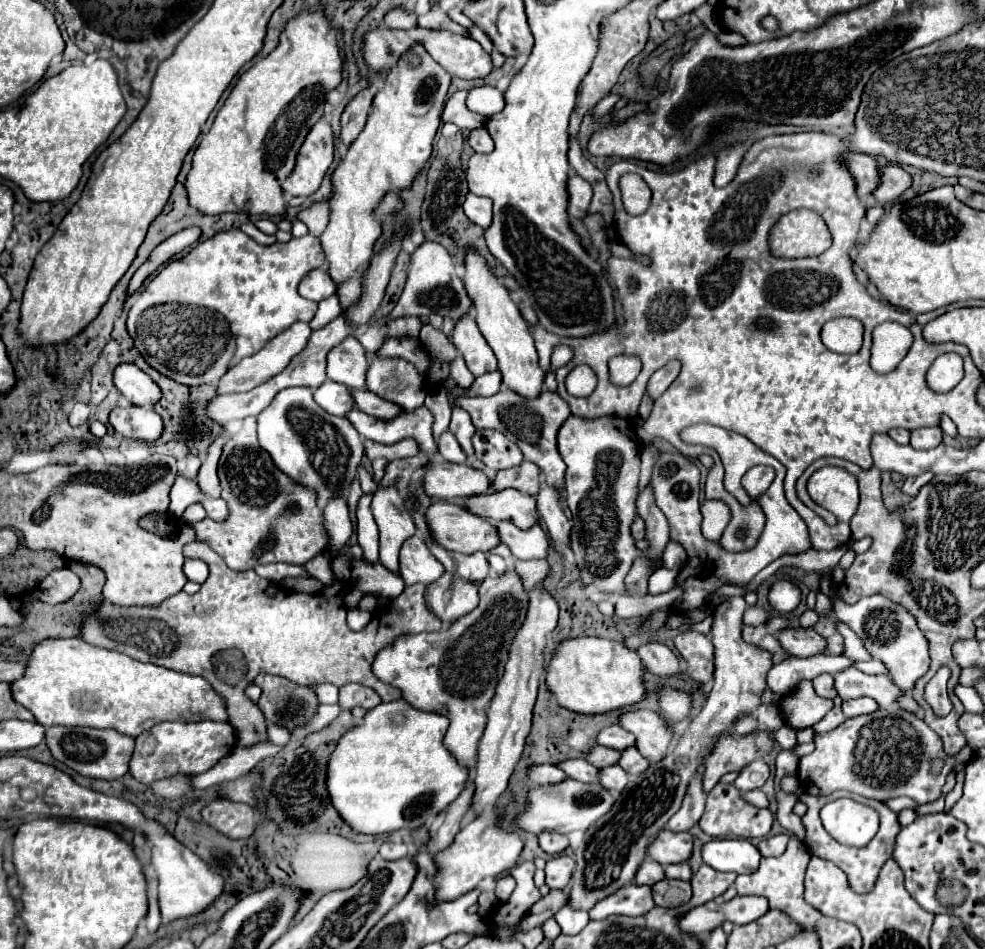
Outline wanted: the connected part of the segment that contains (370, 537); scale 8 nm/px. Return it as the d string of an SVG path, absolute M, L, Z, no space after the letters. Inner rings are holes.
M364 494L358 502L356 518L358 518L358 544L364 550L364 558L368 562L378 562L378 526L370 512L372 494Z

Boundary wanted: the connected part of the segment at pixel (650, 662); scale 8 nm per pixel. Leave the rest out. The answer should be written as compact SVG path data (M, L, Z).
M650 642L638 648L638 654L644 662L644 666L656 674L656 676L664 676L664 678L678 678L680 676L680 662L674 656L674 652L664 646L662 642Z

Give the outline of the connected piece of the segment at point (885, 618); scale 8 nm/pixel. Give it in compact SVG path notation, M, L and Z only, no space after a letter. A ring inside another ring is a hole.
M874 594L850 606L838 596L834 596L834 612L840 622L844 622L850 630L856 632L856 636L864 642L864 648L870 652L870 656L882 660L888 666L892 680L898 686L904 686L904 690L912 690L914 682L926 674L930 666L928 640L918 628L916 618L902 604L896 604L884 596Z

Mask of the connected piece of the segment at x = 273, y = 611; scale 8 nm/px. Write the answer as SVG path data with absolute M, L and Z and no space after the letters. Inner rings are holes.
M195 541L186 544L183 547L183 555L184 557L200 559L210 568L208 580L202 584L202 588L196 594L190 596L186 592L180 592L180 594L168 598L168 602L164 602L164 606L144 606L144 608L142 606L140 608L122 608L122 606L112 606L110 602L104 602L100 606L100 614L96 610L86 616L80 638L84 638L88 644L96 644L100 648L108 648L108 650L116 650L126 656L132 656L134 660L160 664L160 666L176 670L176 672L198 674L198 676L206 678L218 690L218 694L222 694L228 700L229 723L234 728L236 740L238 740L236 746L254 746L258 742L268 740L267 725L263 714L260 714L260 710L256 710L256 704L244 694L244 688L260 672L262 674L278 674L278 676L284 676L292 682L300 682L304 686L316 686L316 684L324 684L324 682L344 686L350 682L358 682L362 686L374 688L380 694L382 702L392 702L392 700L398 700L402 696L402 692L390 684L380 682L372 674L374 656L382 648L390 646L398 636L442 630L440 620L424 604L424 588L426 588L424 584L406 586L400 596L392 599L391 610L384 607L374 612L377 614L372 616L372 620L368 622L368 626L364 630L352 632L346 624L346 608L344 608L346 584L344 582L324 586L320 592L320 598L318 598L318 594L298 594L292 590L284 590L278 584L274 586L266 578L260 578L254 570L246 570L246 572L230 570L226 566L226 562L203 542ZM230 648L240 650L244 654L246 664L248 664L248 672L244 674L240 684L236 684L236 688L220 682L216 678L214 666L212 666L212 656L216 652L230 650Z

